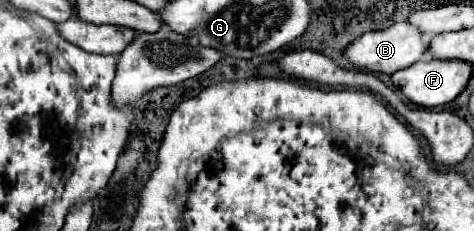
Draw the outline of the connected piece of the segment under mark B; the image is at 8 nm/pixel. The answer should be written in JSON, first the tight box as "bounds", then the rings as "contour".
{"bounds":[344,22,432,74],"contour":[[[398,22],[390,28],[384,30],[374,30],[374,32],[366,32],[360,38],[356,38],[356,42],[350,42],[350,46],[344,48],[344,58],[358,70],[366,70],[366,72],[380,72],[380,74],[394,74],[396,70],[408,68],[414,62],[418,62],[420,58],[424,58],[424,52],[428,48],[428,42],[432,40],[430,34],[422,34],[418,28],[406,24],[406,22]]]}

